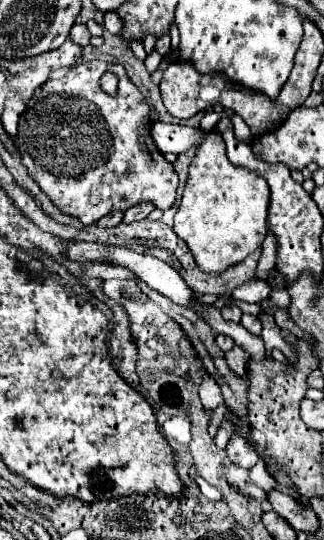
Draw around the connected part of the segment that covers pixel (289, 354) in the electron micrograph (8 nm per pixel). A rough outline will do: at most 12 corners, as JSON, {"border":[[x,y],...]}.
{"border":[[266,313],[259,319],[263,326],[260,336],[267,356],[279,349],[295,365],[297,354],[283,339],[274,319]]}

